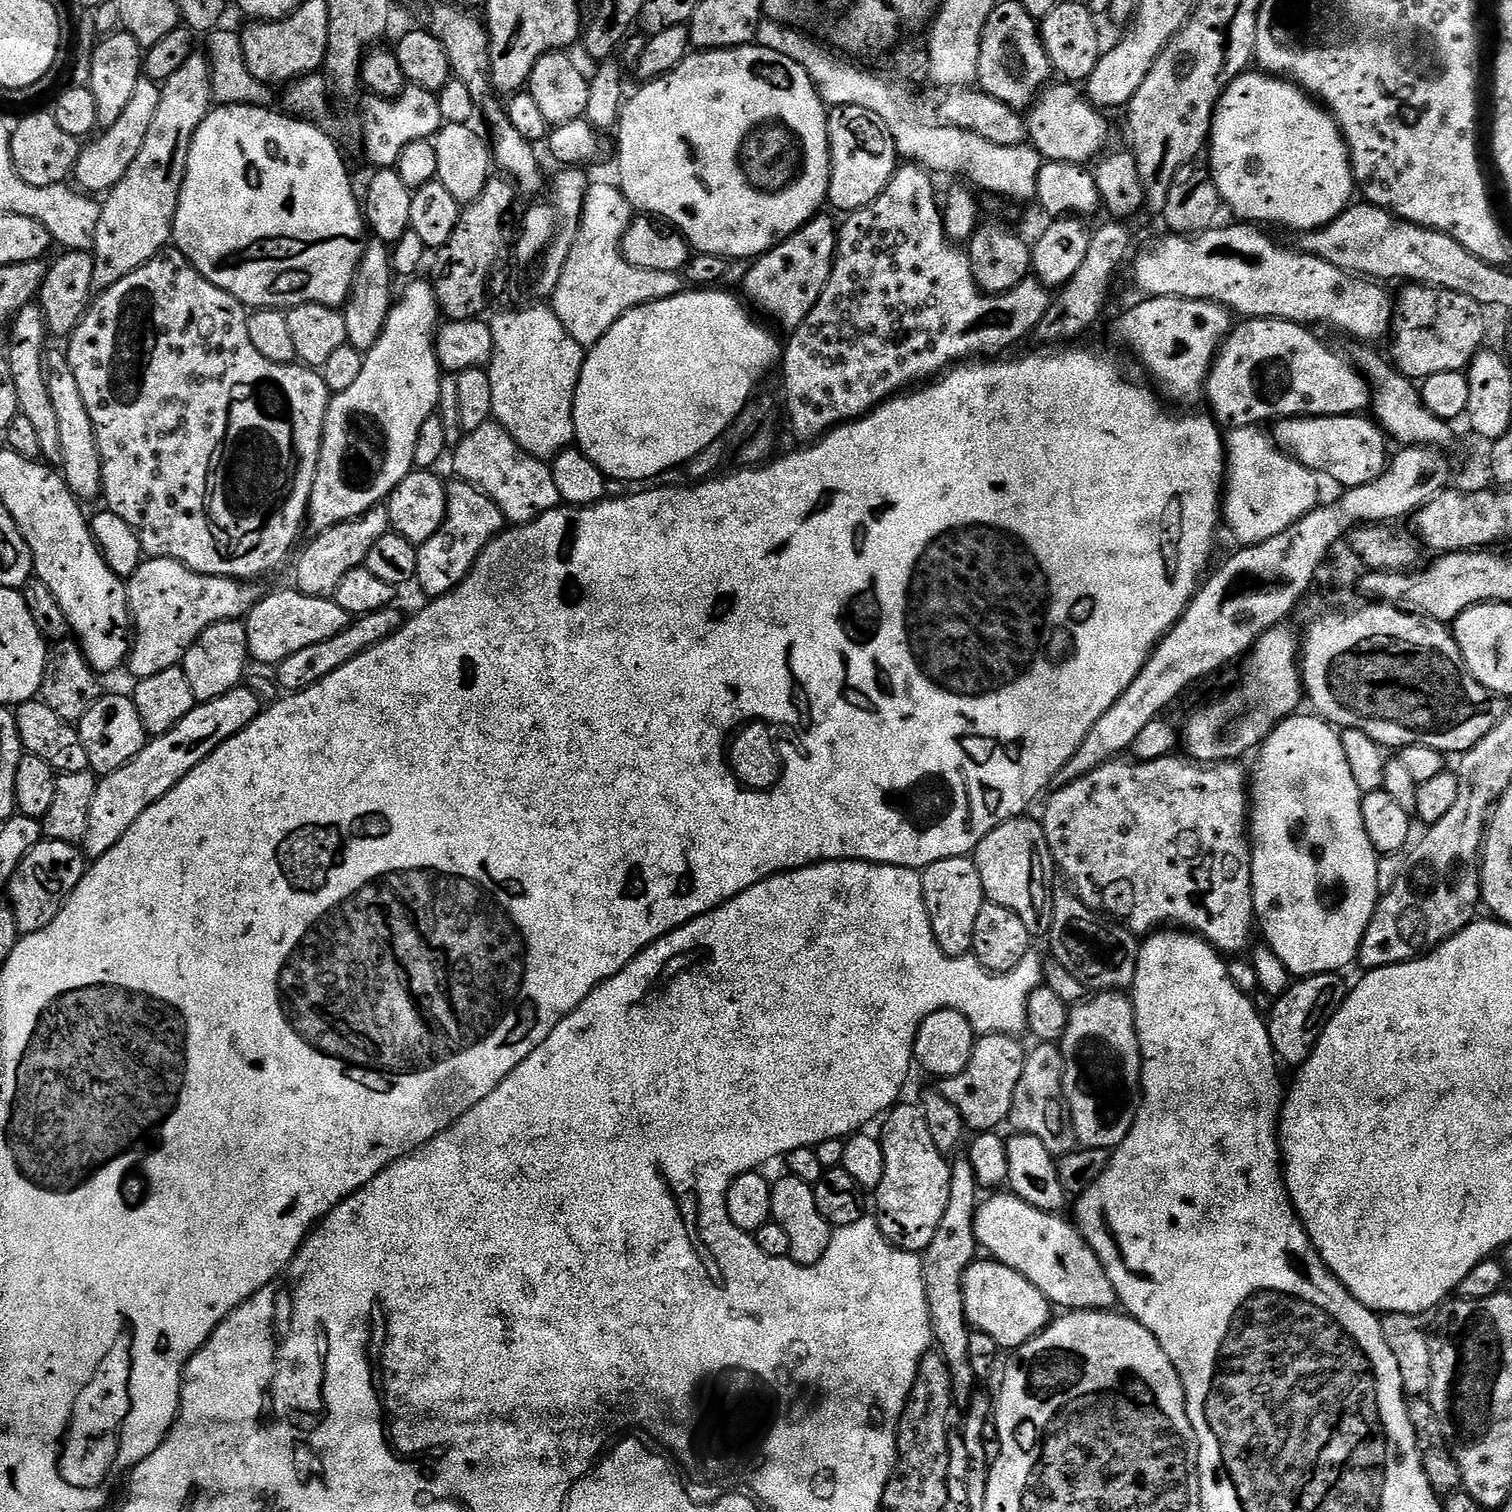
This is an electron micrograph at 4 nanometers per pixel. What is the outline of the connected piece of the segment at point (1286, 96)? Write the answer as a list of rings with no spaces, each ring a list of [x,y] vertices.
[[[1249,70],[1239,76],[1220,95],[1216,104],[1206,156],[1212,159],[1212,177],[1221,201],[1232,207],[1236,215],[1233,217],[1244,222],[1255,222],[1260,226],[1277,224],[1280,228],[1293,228],[1296,234],[1314,232],[1334,222],[1334,218],[1342,215],[1354,200],[1352,192],[1354,196],[1357,183],[1352,175],[1348,144],[1340,133],[1340,125],[1323,103],[1317,102],[1299,83],[1288,78],[1260,70]]]

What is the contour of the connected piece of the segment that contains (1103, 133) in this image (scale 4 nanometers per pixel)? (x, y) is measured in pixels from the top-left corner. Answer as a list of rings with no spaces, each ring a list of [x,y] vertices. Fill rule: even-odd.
[[[1053,83],[1027,113],[1026,127],[1030,133],[1030,144],[1045,161],[1057,160],[1084,166],[1097,159],[1101,151],[1099,148],[1108,140],[1108,120],[1104,117],[1107,115],[1096,109],[1088,101],[1087,95],[1081,89],[1080,92],[1076,89],[1079,87],[1075,83],[1059,83]]]

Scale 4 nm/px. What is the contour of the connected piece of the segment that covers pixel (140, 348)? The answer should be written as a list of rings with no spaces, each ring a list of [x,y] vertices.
[[[165,250],[156,255],[155,260],[146,262],[138,270],[134,270],[130,274],[126,274],[126,278],[122,278],[122,282],[114,282],[114,286],[110,286],[105,292],[99,293],[89,303],[88,311],[84,313],[84,317],[80,319],[80,325],[74,329],[72,335],[67,337],[66,355],[70,362],[70,370],[74,370],[74,379],[78,382],[78,391],[82,394],[82,402],[86,402],[86,410],[90,413],[90,422],[94,422],[94,430],[96,431],[96,441],[98,442],[98,450],[100,451],[100,461],[102,462],[102,501],[103,507],[107,511],[118,514],[118,518],[122,518],[122,522],[126,522],[126,526],[130,526],[138,534],[138,542],[140,543],[140,551],[145,557],[155,558],[158,560],[177,560],[179,564],[184,564],[190,570],[194,570],[203,576],[224,576],[226,579],[252,582],[257,578],[255,576],[264,576],[267,572],[276,572],[284,563],[293,555],[292,547],[296,543],[299,545],[300,531],[306,528],[308,518],[308,503],[310,502],[310,490],[314,484],[314,478],[311,474],[305,476],[296,476],[299,472],[307,473],[309,470],[315,469],[316,459],[320,453],[320,443],[322,442],[322,434],[324,433],[324,423],[326,422],[326,410],[328,409],[328,401],[330,393],[326,382],[320,377],[319,371],[311,372],[308,368],[300,368],[299,363],[279,364],[278,362],[270,362],[266,358],[262,358],[262,354],[258,354],[258,350],[254,350],[254,345],[250,342],[250,333],[246,330],[248,325],[249,313],[246,311],[245,305],[235,300],[226,290],[222,290],[218,286],[214,286],[202,273],[194,267],[194,265],[175,250]]]

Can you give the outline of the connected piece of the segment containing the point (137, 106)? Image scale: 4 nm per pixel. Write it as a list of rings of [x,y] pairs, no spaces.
[[[141,78],[138,86],[134,86],[134,94],[130,102],[126,102],[126,110],[122,110],[122,118],[118,118],[114,126],[101,131],[83,145],[76,163],[74,180],[77,180],[75,183],[85,193],[107,194],[112,191],[114,185],[122,182],[122,174],[126,174],[134,158],[138,158],[138,150],[142,150],[142,142],[146,142],[146,134],[150,130],[150,125],[154,123],[154,114],[158,114],[160,90],[161,85],[157,81]]]

